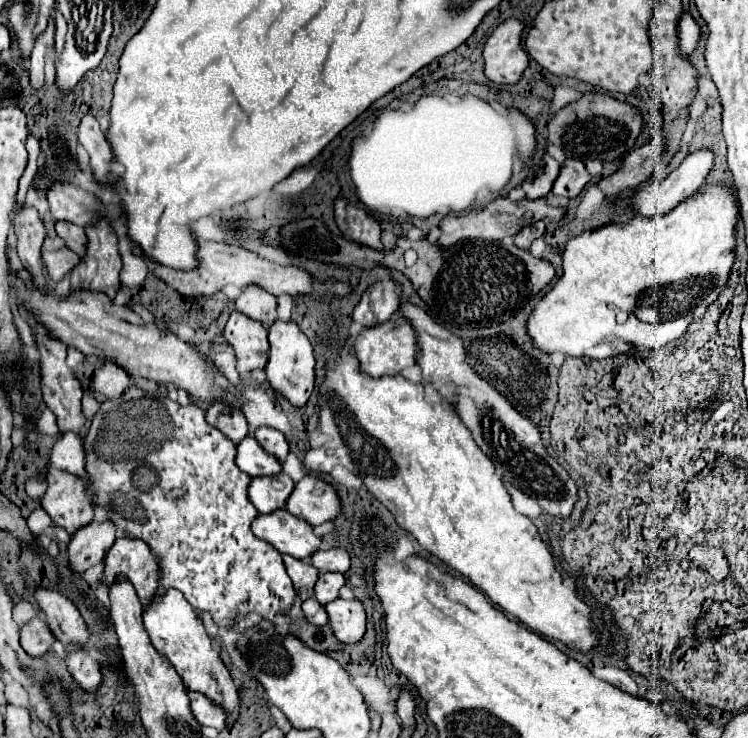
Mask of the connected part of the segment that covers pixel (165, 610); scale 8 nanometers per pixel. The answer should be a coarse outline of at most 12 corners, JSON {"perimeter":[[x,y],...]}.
{"perimeter":[[175,588],[143,610],[151,644],[187,690],[237,706],[237,688]]}

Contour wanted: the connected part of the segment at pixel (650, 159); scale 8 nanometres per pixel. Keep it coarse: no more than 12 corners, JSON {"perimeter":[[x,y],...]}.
{"perimeter":[[655,144],[631,150],[597,186],[611,198],[651,178]]}

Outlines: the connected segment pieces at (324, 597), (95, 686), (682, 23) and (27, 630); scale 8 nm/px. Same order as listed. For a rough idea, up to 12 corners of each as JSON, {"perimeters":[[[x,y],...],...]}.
{"perimeters":[[[339,572],[319,574],[315,600],[327,604],[337,598],[345,576]],[[69,650],[67,670],[89,694],[103,682],[101,666],[87,650]],[[691,12],[677,20],[677,46],[689,58],[701,40]],[[35,616],[21,628],[21,646],[43,656],[55,642],[45,620]]]}

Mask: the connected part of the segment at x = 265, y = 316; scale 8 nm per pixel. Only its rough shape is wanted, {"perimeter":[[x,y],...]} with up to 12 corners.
{"perimeter":[[247,286],[235,308],[269,328],[277,320],[275,296]]}

